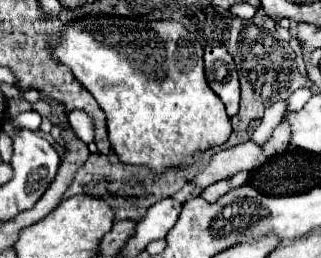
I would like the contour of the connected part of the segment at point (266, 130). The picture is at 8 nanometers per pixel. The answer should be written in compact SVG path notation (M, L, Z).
M281 101L281 103L271 105L271 107L265 111L265 117L263 117L263 121L261 121L259 129L253 133L253 141L263 143L263 141L267 139L267 135L271 137L271 131L275 129L275 125L277 125L277 123L281 121L281 117L283 117L285 105L287 105L287 101Z

